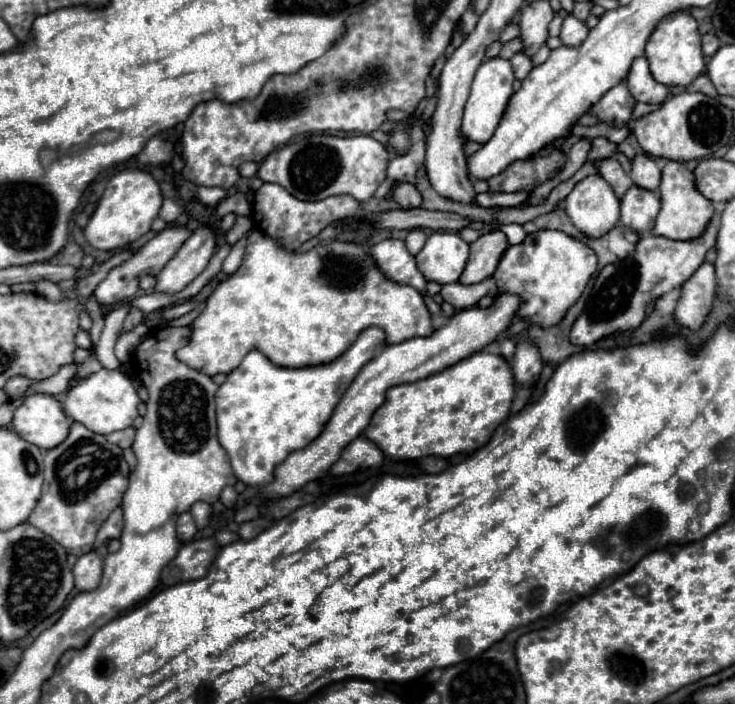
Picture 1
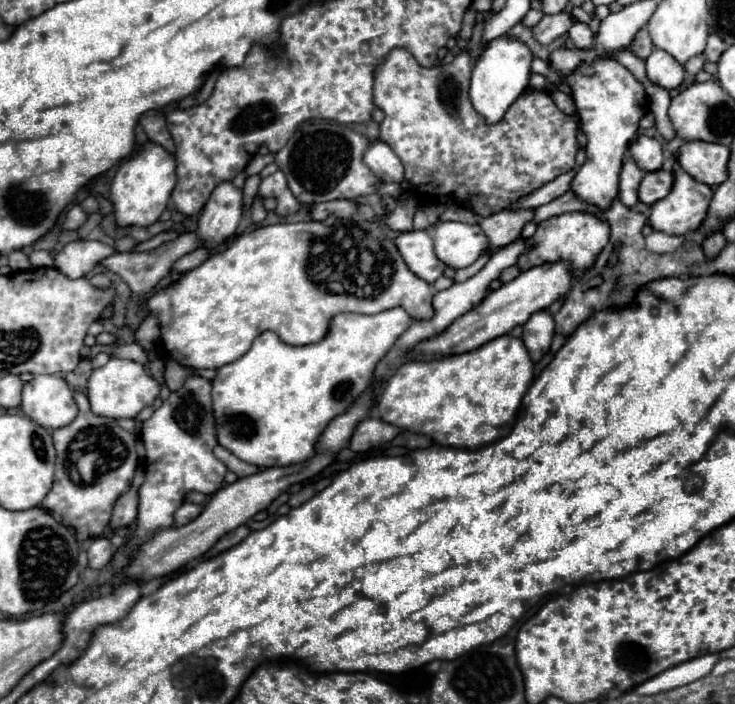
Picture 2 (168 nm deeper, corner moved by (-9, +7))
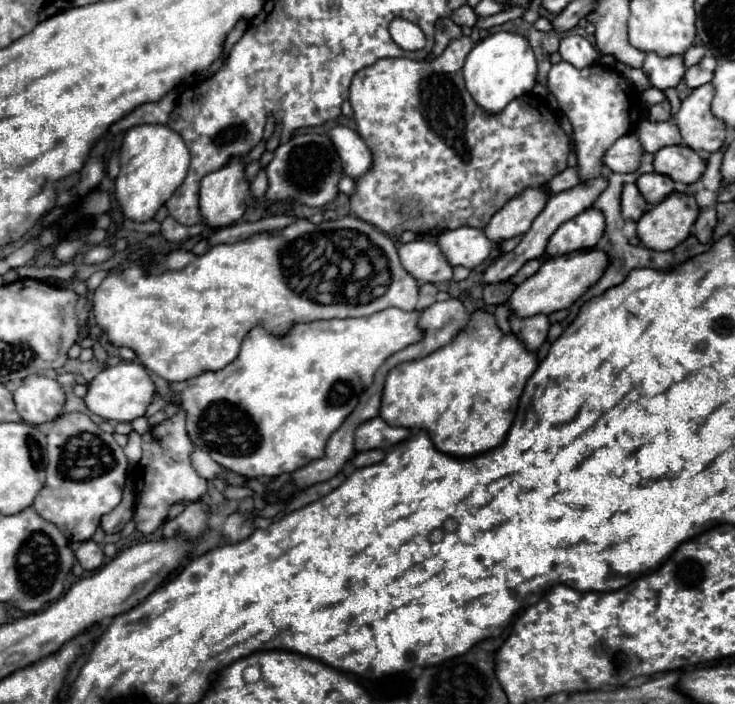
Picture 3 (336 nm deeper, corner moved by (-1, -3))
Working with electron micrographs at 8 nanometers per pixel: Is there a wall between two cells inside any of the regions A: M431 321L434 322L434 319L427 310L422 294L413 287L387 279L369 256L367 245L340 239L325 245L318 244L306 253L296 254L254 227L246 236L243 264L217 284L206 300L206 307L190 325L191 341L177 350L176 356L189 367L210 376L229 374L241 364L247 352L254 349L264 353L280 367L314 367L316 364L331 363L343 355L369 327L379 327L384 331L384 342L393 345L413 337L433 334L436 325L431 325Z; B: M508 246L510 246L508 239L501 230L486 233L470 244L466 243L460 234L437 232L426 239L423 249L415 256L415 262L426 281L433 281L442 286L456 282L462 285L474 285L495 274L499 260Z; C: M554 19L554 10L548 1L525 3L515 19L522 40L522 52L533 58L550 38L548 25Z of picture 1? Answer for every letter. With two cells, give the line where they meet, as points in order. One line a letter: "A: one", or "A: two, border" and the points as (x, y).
A: one
B: two, border (470, 244), (465, 266), (458, 282)
C: one

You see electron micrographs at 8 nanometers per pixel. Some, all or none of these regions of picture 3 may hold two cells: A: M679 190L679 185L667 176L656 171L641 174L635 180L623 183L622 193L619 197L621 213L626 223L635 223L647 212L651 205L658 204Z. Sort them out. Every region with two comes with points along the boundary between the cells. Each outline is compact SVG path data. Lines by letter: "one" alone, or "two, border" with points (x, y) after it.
A: two, border (634, 180), (637, 190), (649, 206)

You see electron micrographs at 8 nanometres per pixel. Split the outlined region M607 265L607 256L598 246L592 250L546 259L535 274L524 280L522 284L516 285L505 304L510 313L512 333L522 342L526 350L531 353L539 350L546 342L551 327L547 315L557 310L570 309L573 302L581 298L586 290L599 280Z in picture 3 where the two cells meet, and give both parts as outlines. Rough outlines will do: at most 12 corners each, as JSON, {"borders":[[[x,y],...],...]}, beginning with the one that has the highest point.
{"borders":[[[600,246],[546,259],[505,304],[518,318],[570,309],[607,265]],[[510,314],[514,336],[531,353],[546,342],[547,315]]]}

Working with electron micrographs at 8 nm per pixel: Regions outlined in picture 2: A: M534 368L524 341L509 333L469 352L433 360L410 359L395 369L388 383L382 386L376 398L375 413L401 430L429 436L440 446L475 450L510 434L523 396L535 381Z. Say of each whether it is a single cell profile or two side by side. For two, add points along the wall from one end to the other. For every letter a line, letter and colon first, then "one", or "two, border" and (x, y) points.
A: one

